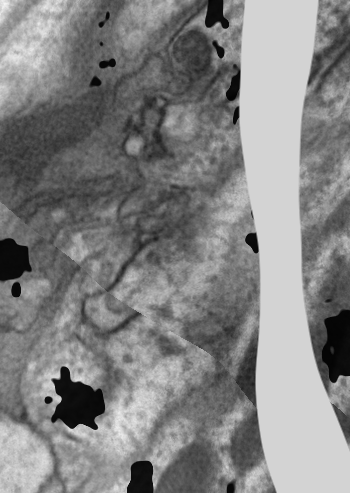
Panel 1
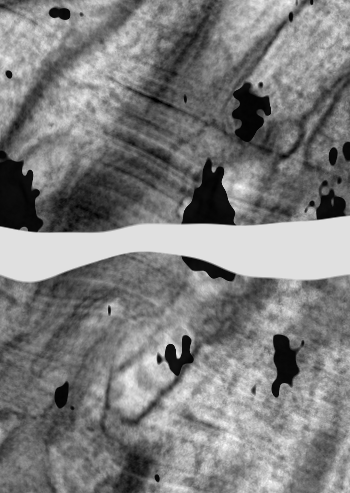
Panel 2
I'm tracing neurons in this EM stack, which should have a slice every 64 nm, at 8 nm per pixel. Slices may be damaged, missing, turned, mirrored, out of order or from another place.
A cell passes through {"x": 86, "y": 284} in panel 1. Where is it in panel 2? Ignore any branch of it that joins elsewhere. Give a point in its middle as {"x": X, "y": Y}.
{"x": 136, "y": 340}

